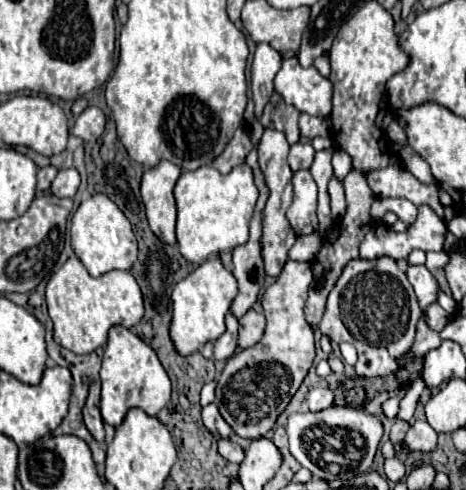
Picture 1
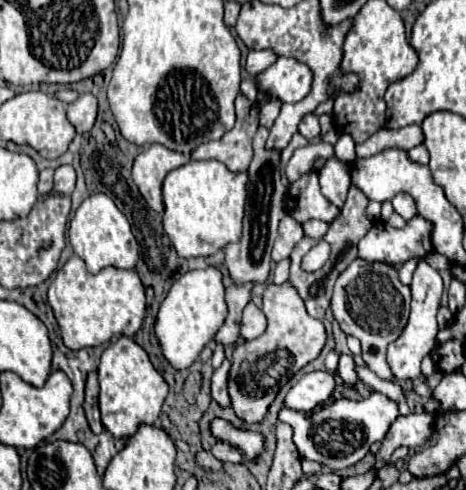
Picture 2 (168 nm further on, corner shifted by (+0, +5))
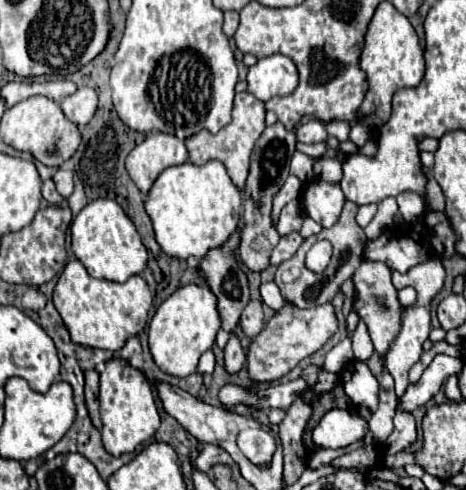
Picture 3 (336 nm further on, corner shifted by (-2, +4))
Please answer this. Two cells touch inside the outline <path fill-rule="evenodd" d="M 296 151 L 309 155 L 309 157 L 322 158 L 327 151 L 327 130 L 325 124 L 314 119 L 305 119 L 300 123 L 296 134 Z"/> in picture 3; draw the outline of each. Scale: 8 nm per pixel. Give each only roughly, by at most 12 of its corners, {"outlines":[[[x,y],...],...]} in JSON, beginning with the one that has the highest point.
{"outlines":[[[314,119],[300,123],[298,143],[314,144],[328,138],[325,124]],[[327,142],[297,143],[296,151],[309,157],[322,158]]]}

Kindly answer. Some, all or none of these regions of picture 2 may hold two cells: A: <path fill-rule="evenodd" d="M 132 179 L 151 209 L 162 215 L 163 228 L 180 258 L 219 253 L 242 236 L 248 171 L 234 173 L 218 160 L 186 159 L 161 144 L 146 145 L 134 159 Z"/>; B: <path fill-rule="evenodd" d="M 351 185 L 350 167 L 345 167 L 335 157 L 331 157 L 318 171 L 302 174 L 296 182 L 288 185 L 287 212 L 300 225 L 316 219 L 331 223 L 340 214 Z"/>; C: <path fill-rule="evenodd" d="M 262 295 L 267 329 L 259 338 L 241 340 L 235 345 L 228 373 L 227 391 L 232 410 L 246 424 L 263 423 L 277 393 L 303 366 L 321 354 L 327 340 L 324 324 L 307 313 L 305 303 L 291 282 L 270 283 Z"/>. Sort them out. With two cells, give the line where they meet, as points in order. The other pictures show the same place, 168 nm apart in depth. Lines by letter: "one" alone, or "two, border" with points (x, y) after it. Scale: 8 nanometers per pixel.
A: two, border (189, 160), (175, 167), (162, 181), (161, 201), (164, 207), (161, 212), (162, 214)
B: two, border (318, 171), (320, 191), (339, 209)
C: one

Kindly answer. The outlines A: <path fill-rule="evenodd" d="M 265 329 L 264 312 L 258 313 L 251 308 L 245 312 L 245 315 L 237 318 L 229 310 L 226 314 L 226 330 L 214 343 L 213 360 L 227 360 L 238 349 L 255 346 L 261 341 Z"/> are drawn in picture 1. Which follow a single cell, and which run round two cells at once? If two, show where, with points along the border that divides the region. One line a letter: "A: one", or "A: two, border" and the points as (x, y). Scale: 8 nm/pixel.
A: two, border (238, 318), (237, 346), (239, 348)

